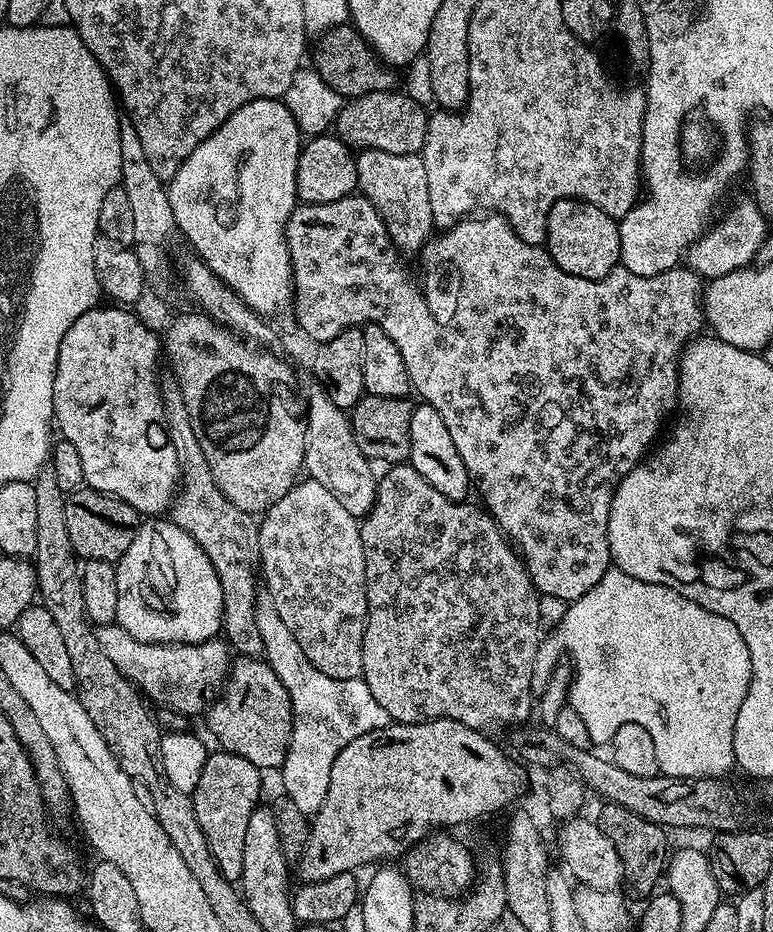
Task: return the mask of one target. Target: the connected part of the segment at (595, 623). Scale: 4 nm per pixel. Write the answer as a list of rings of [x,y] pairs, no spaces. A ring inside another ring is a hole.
[[[615,566],[609,567],[608,572],[602,574],[602,582],[598,582],[598,586],[586,590],[586,594],[582,594],[582,598],[571,601],[565,608],[568,609],[565,610],[564,617],[557,622],[556,629],[549,636],[547,633],[541,639],[534,662],[535,679],[540,682],[549,681],[552,672],[561,663],[560,655],[568,652],[569,658],[572,659],[568,659],[572,673],[566,700],[578,712],[578,717],[582,718],[582,722],[586,724],[593,745],[607,745],[618,730],[618,726],[637,724],[650,733],[650,738],[654,738],[654,750],[658,750],[658,762],[663,775],[723,777],[725,775],[723,772],[728,767],[732,768],[734,764],[732,743],[734,742],[735,716],[738,714],[739,707],[742,706],[743,699],[746,698],[747,688],[750,686],[752,678],[750,650],[746,650],[746,642],[742,642],[742,634],[738,634],[734,622],[698,606],[698,602],[678,594],[678,590],[674,590],[670,586],[642,582]]]

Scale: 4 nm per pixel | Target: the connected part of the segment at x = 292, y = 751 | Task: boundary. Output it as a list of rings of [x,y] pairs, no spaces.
[[[257,595],[256,614],[258,633],[261,635],[264,647],[263,659],[267,660],[268,665],[274,670],[274,674],[278,674],[282,686],[286,686],[292,703],[292,737],[282,769],[284,792],[292,799],[292,804],[298,811],[315,814],[326,798],[326,790],[330,786],[330,766],[334,766],[334,758],[338,758],[342,746],[354,742],[354,738],[372,732],[376,728],[385,728],[390,721],[386,710],[382,710],[382,706],[378,704],[374,694],[370,694],[363,679],[335,680],[330,678],[330,674],[322,674],[322,670],[313,666],[310,658],[306,658],[302,646],[298,646],[298,638],[294,638],[294,634],[290,634],[286,622],[282,622],[282,618],[278,614],[278,606],[274,606],[272,596]]]

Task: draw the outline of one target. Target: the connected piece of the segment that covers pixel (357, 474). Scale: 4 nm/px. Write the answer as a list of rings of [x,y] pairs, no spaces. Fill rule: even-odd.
[[[315,386],[306,396],[306,439],[304,441],[304,467],[307,472],[340,472],[340,494],[337,496],[338,502],[352,517],[357,520],[363,519],[371,511],[376,503],[377,475],[371,467],[371,461],[361,452],[360,445],[352,431],[352,423],[345,409],[334,406],[330,398],[324,392],[323,387]]]

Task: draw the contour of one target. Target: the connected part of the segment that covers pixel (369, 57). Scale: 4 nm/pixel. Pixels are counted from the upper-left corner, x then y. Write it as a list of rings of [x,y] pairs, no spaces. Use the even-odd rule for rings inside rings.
[[[352,25],[335,26],[323,33],[317,42],[313,69],[343,98],[356,99],[362,94],[393,91],[397,87],[395,71],[379,60]]]

